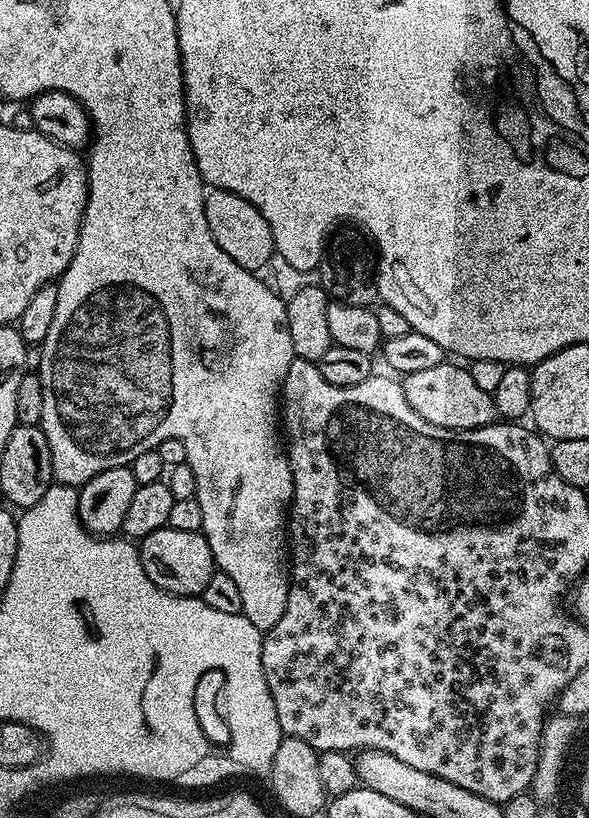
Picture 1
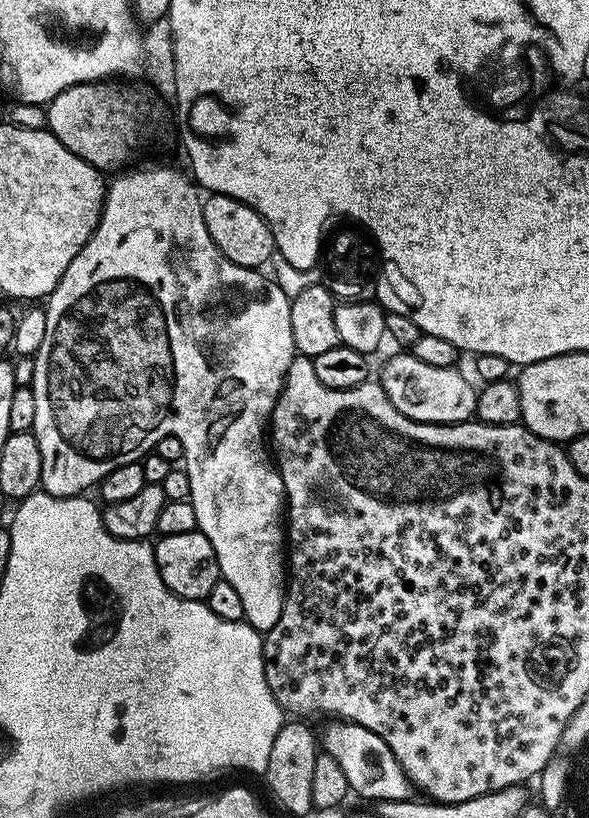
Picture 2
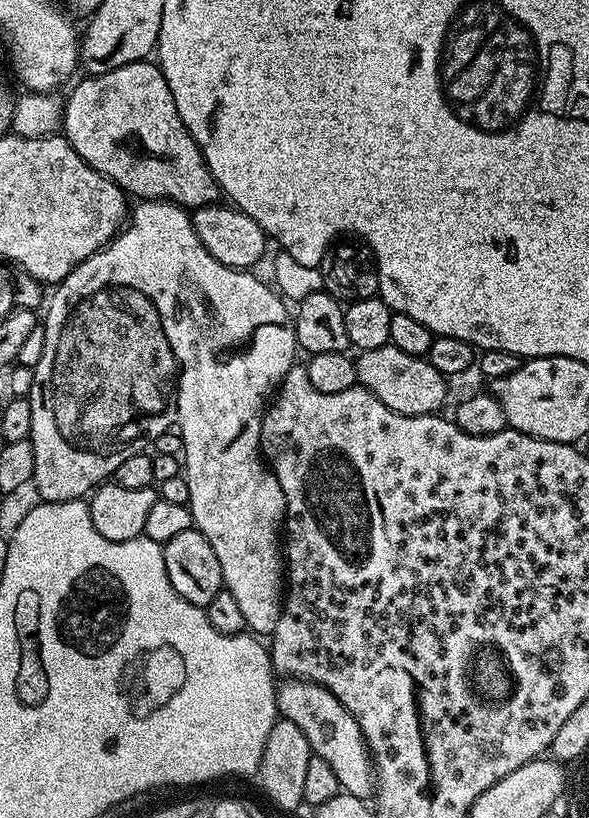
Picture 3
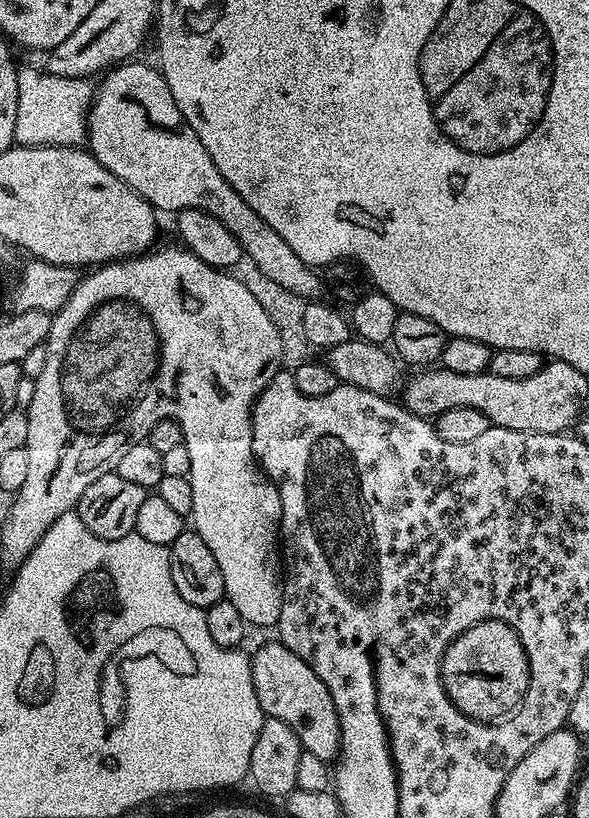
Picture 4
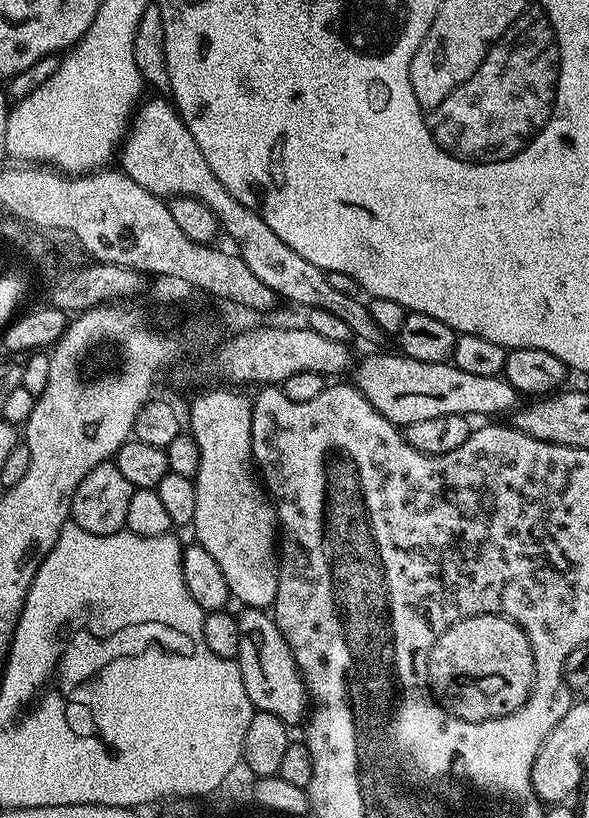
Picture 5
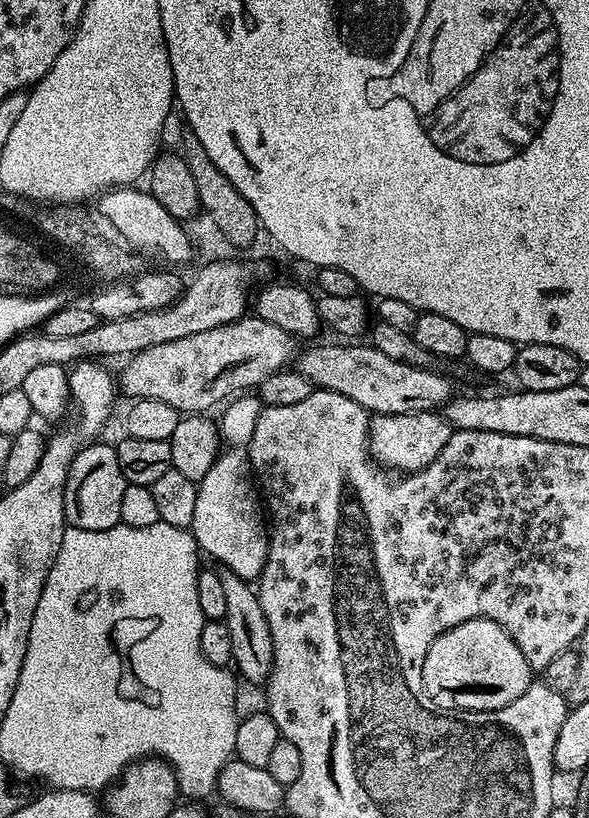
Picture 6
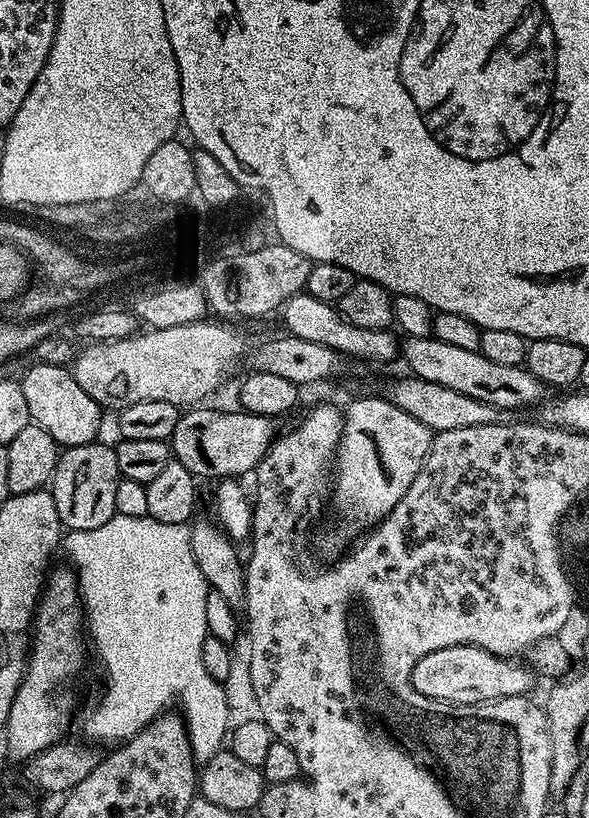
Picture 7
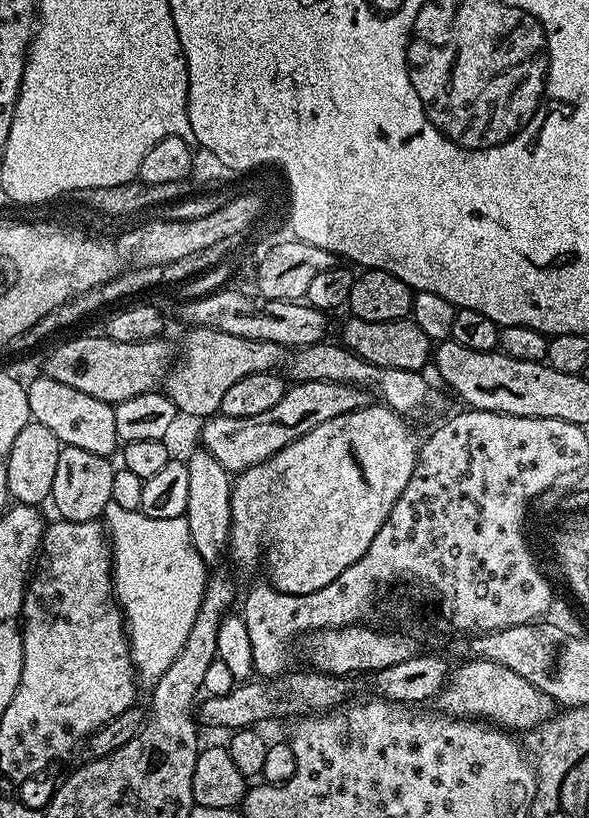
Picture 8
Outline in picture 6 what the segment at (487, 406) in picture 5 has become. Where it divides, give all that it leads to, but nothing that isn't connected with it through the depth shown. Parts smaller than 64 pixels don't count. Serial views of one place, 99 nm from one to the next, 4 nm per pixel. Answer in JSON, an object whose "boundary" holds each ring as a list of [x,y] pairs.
{"boundary":[[[368,342],[336,343],[340,344],[320,344],[317,348],[306,349],[305,352],[303,349],[295,357],[294,367],[317,389],[334,394],[346,394],[346,398],[358,402],[358,406],[362,406],[364,411],[369,414],[393,416],[394,414],[440,410],[454,395],[451,382],[442,373],[436,372],[437,370],[406,366],[406,362],[394,362],[394,358],[386,358],[386,354],[374,350],[371,343]]]}

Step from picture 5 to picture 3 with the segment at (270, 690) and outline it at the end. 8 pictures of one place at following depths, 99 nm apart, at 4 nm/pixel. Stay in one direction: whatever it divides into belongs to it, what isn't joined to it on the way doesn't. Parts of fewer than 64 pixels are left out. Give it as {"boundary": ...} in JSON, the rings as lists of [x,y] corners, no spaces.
{"boundary":[[[288,678],[283,683],[276,689],[277,713],[302,730],[306,742],[310,742],[312,754],[323,758],[334,769],[343,791],[361,798],[371,797],[377,787],[372,754],[354,714],[350,714],[350,710],[346,710],[346,706],[342,706],[342,702],[338,702],[338,698],[321,684],[303,678]]]}

